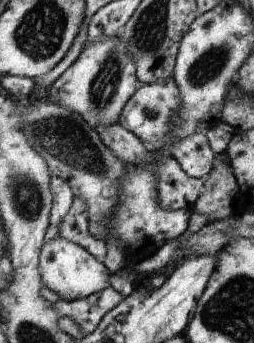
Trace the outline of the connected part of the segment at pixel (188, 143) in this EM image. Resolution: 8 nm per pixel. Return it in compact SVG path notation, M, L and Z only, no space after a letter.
M205 131L175 141L168 152L190 177L200 179L204 179L212 171L217 158L217 154L209 147Z

